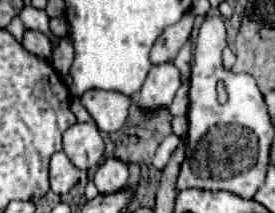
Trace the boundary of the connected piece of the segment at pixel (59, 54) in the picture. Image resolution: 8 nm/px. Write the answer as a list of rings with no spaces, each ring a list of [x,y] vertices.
[[[62,38],[54,48],[52,48],[52,66],[60,76],[68,76],[68,70],[72,66],[74,50],[72,42],[68,38]]]

